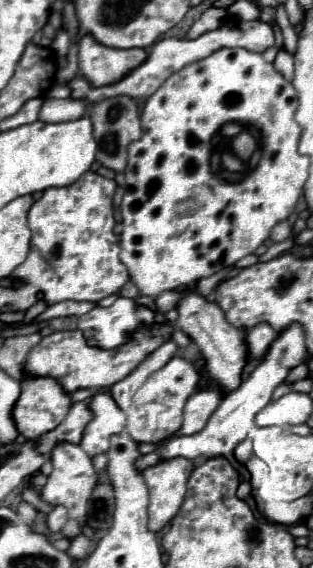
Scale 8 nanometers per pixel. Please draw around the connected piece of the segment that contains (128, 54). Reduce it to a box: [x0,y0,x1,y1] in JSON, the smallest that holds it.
[79,35,147,85]

